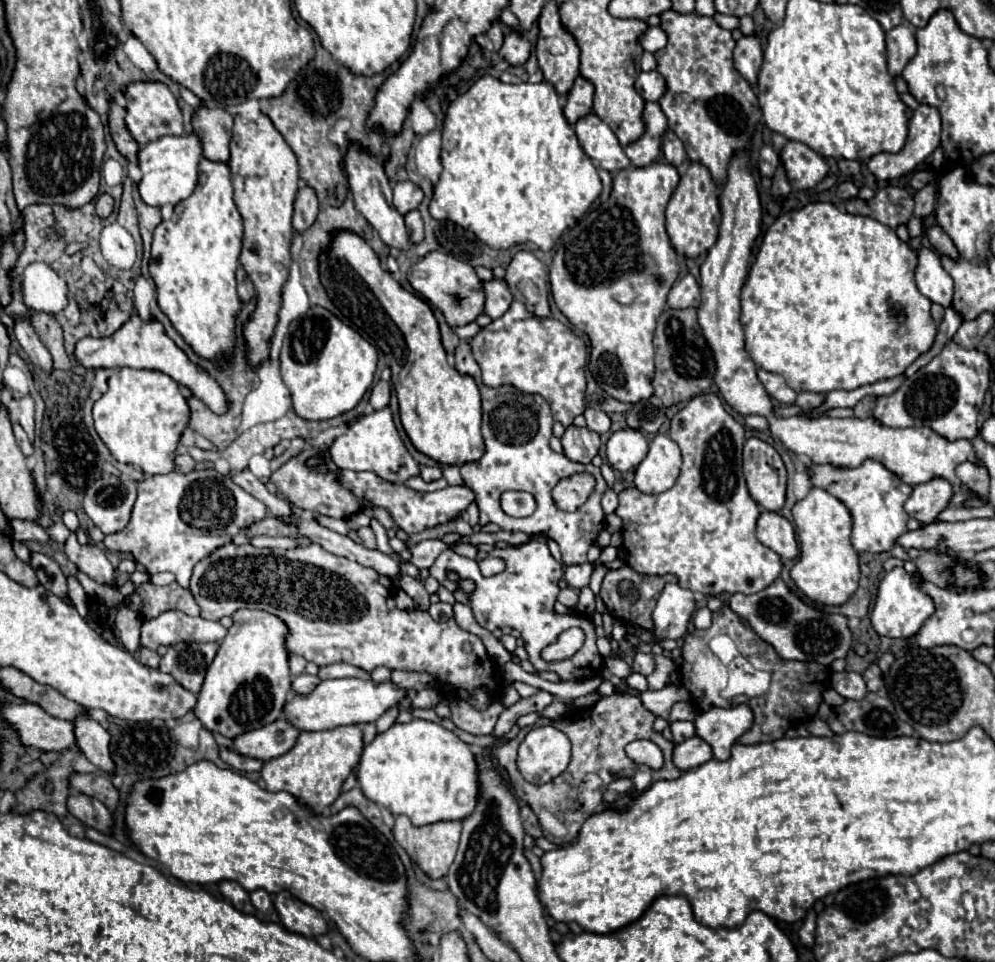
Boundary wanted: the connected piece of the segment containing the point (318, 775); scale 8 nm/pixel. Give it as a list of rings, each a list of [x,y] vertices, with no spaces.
[[[359,725],[335,727],[327,731],[303,731],[297,737],[293,749],[285,755],[265,761],[261,777],[269,791],[289,791],[301,805],[311,807],[315,813],[323,813],[341,793],[341,785],[359,763],[363,751],[363,731]]]

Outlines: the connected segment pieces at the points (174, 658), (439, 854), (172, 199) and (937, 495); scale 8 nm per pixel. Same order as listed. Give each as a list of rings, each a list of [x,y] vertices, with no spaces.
[[[177,643],[161,657],[161,671],[169,673],[191,693],[199,693],[205,671],[217,653],[217,643]]]
[[[399,815],[393,825],[393,835],[397,843],[411,855],[411,859],[425,873],[429,873],[429,877],[439,879],[447,875],[447,869],[455,859],[455,851],[459,847],[459,837],[461,837],[461,823],[429,823],[427,827],[415,827],[405,815]]]
[[[193,133],[189,137],[161,137],[157,141],[147,143],[139,149],[137,159],[143,171],[143,179],[139,181],[139,195],[151,207],[163,207],[167,203],[177,205],[179,201],[187,199],[197,185],[197,165],[203,157],[201,139]]]
[[[931,479],[927,483],[915,485],[911,497],[905,503],[905,511],[909,517],[921,523],[931,523],[949,505],[951,497],[953,497],[953,487],[949,481]]]

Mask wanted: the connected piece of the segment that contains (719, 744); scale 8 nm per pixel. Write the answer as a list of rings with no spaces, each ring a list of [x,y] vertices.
[[[747,703],[735,707],[713,707],[705,713],[699,713],[695,719],[697,735],[705,739],[711,749],[713,757],[725,761],[731,757],[731,745],[753,725],[753,711]]]

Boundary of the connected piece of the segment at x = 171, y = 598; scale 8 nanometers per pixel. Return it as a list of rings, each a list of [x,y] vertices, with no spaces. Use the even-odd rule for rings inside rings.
[[[175,581],[163,587],[145,583],[137,587],[137,593],[141,595],[143,601],[143,607],[139,611],[143,619],[153,619],[155,615],[169,609],[179,609],[187,615],[199,615],[199,605],[195,603],[193,595]]]

